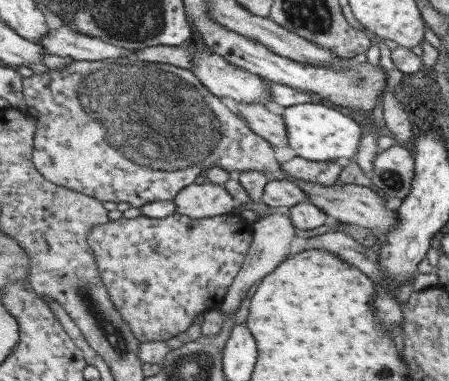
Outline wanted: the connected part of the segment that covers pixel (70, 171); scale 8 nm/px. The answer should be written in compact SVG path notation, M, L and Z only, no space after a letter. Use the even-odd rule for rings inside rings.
M134 57L114 58L112 61L76 61L70 62L64 66L62 70L48 69L48 72L42 74L32 74L32 76L24 77L20 81L20 93L22 93L22 101L26 103L27 108L33 108L38 113L38 118L33 119L35 124L35 132L33 137L33 151L32 163L38 170L38 173L50 181L50 183L58 184L60 187L77 191L96 199L98 201L113 201L114 203L129 203L131 207L140 207L145 203L155 201L168 201L174 199L178 191L187 185L194 184L194 179L198 179L200 169L207 169L211 167L221 167L225 172L232 176L239 172L246 170L256 170L272 177L276 180L290 180L294 182L307 195L307 201L315 205L322 213L330 218L331 221L339 222L341 224L355 225L362 231L379 231L386 234L387 231L396 226L396 210L386 208L386 198L383 197L376 190L358 185L358 184L344 184L344 186L320 185L319 183L312 183L310 181L302 181L301 179L293 179L292 177L285 177L281 172L279 164L274 160L275 154L272 151L272 146L264 139L258 137L246 123L233 115L222 104L218 97L214 97L209 93L202 84L198 82L196 76L189 69L182 69L174 67L166 63L145 63Z

